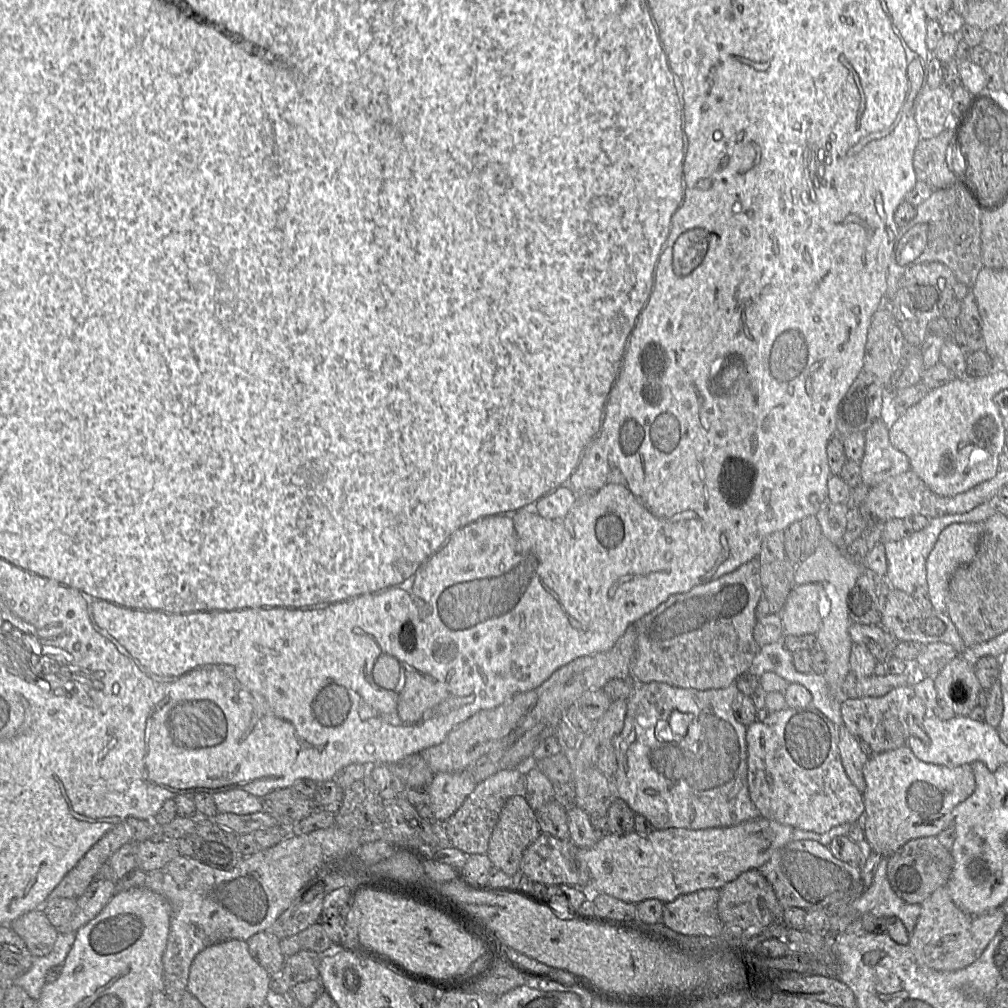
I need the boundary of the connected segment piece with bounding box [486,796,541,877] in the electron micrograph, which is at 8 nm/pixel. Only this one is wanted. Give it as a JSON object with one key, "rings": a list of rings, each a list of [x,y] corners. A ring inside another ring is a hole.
{"rings":[[[512,796],[504,804],[491,834],[487,855],[494,867],[512,877],[518,872],[524,850],[535,841],[541,830],[535,811],[524,796]]]}

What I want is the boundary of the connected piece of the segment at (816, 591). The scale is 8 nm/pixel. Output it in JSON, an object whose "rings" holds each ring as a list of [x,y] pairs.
{"rings":[[[803,584],[795,586],[780,614],[785,635],[816,635],[821,626],[819,613],[821,586]]]}

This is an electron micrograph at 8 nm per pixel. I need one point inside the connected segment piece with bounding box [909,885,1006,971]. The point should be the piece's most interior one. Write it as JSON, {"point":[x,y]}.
{"point":[946,938]}

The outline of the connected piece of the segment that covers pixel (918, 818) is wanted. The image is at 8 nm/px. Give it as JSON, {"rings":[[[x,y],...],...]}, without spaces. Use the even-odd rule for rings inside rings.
{"rings":[[[905,745],[872,755],[863,767],[866,788],[861,820],[867,844],[875,853],[889,857],[912,839],[937,836],[952,825],[952,811],[975,790],[970,765],[946,767],[919,760]]]}

